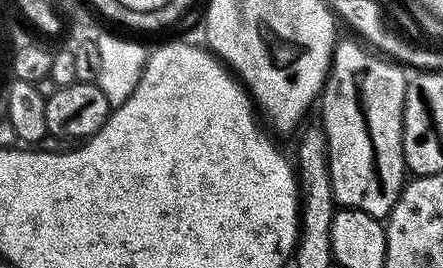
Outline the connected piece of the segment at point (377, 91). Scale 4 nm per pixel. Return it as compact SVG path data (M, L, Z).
M374 56L367 62L367 78L364 79L364 101L367 102L366 120L369 134L374 138L373 150L375 172L379 186L379 198L383 198L383 206L389 211L399 199L400 192L407 180L407 169L404 164L404 100L408 73L400 65L387 61L384 57Z

